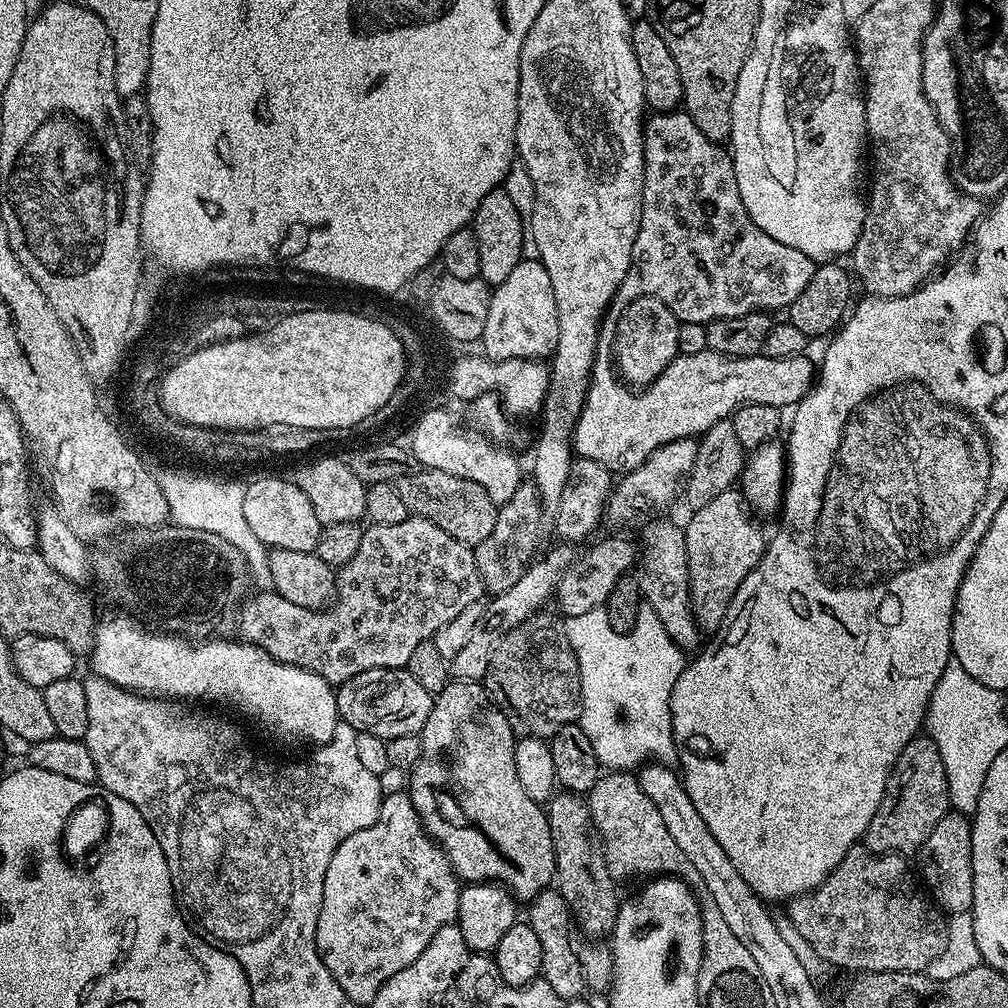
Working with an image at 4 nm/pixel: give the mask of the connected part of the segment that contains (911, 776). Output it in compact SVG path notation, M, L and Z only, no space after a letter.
M917 734L894 762L884 787L884 797L874 818L870 818L870 826L864 831L862 843L865 848L878 854L895 852L898 856L915 857L926 838L930 838L934 826L938 826L949 811L948 779L942 754L932 736Z

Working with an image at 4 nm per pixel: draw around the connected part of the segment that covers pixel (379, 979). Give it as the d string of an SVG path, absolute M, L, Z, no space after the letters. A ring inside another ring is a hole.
M411 802L404 804L381 803L374 826L350 834L334 850L322 890L322 910L316 927L316 949L334 982L342 986L346 998L358 1006L374 1002L374 994L398 970L406 970L422 950L430 944L442 926L453 923L458 914L458 894L461 881L452 871L452 864L443 848L424 831L420 816Z

